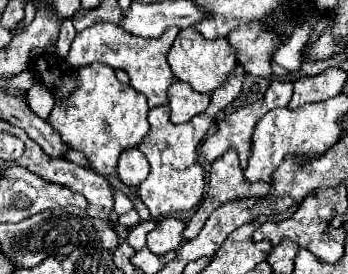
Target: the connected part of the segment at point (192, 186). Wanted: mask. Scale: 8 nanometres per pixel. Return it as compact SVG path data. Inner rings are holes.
M239 63L235 67L235 71L231 73L231 77L219 89L213 91L211 105L203 113L199 113L199 117L195 117L195 119L191 119L183 125L171 125L167 105L159 105L159 107L149 109L151 131L139 143L139 151L149 159L151 173L139 185L139 195L141 195L141 201L147 205L147 209L151 211L153 219L157 219L159 215L167 215L167 213L189 211L191 207L195 207L201 201L203 185L205 185L203 167L201 167L201 161L199 161L201 141L203 141L209 125L213 123L215 115L237 99L237 95L241 93L243 81L245 81L245 69Z

